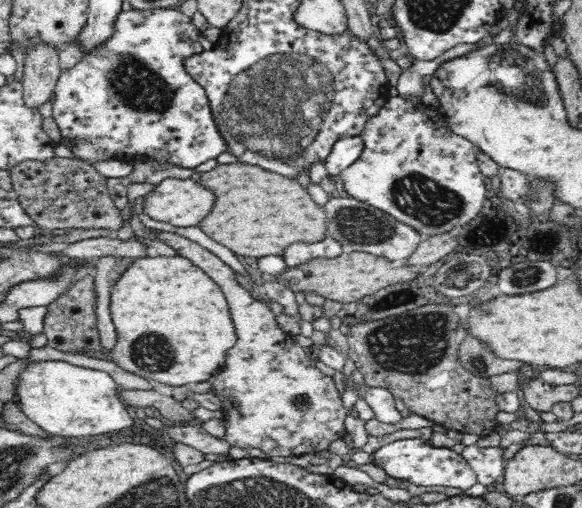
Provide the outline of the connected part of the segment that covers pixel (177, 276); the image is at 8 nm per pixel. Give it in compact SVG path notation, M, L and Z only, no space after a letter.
M158 256L134 258L120 279L111 287L110 314L116 328L116 343L107 352L85 354L104 361L112 361L122 369L145 380L162 385L180 387L196 385L210 379L224 365L224 354L236 343L236 334L229 305L222 289L184 256Z

